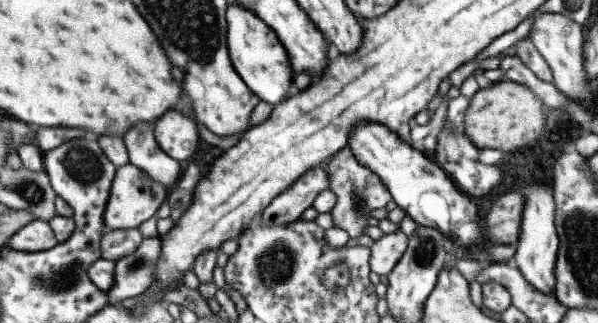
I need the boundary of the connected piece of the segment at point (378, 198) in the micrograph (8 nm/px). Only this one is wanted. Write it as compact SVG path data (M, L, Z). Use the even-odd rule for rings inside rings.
M347 146L330 157L325 166L325 173L329 183L328 189L335 194L335 204L329 210L333 221L332 227L346 231L350 239L364 235L364 230L368 227L365 219L371 216L371 211L384 208L393 200L387 188L367 166L357 162L351 148Z

